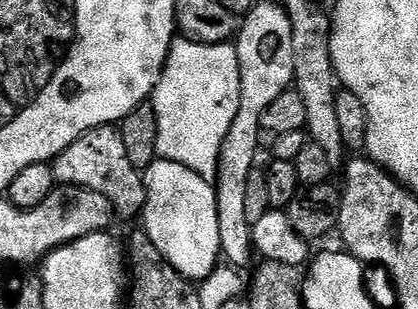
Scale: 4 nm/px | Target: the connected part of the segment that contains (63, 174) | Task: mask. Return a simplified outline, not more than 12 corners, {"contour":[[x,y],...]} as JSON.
{"contour":[[118,128],[81,135],[59,153],[60,186],[105,195],[138,218],[147,182]]}

